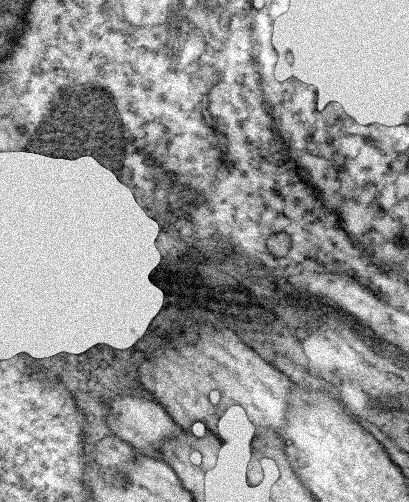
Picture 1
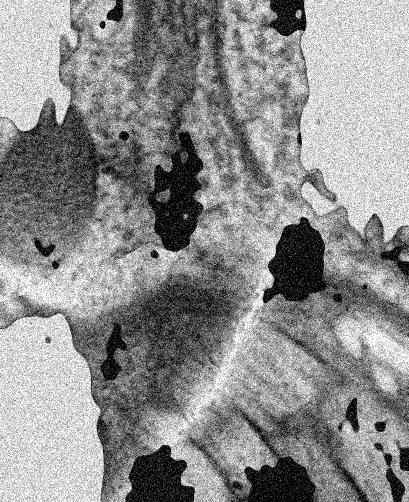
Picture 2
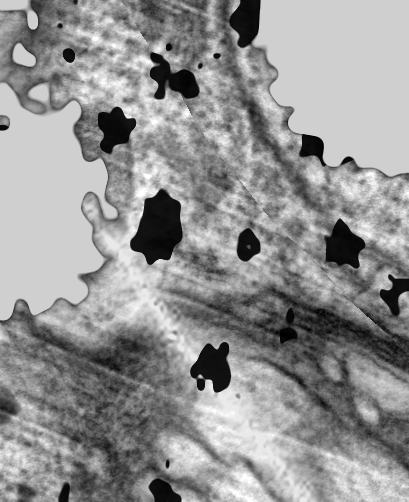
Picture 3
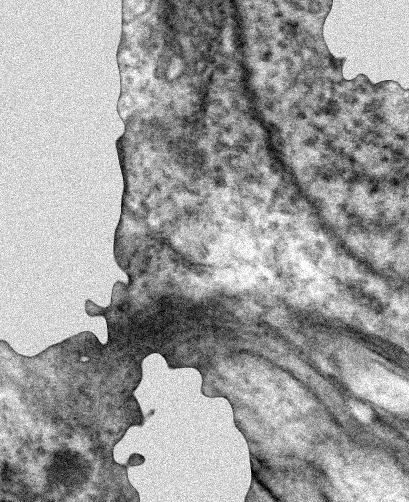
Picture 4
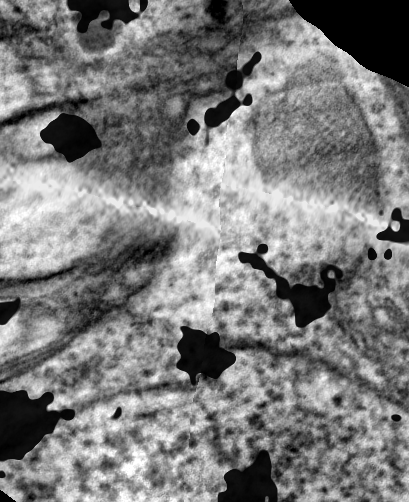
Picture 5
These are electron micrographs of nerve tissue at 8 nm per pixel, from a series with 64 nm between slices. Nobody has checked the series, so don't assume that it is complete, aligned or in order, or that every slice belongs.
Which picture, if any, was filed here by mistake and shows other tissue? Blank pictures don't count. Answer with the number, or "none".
none

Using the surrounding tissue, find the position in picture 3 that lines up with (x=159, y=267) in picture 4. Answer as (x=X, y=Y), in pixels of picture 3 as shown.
(x=165, y=275)

